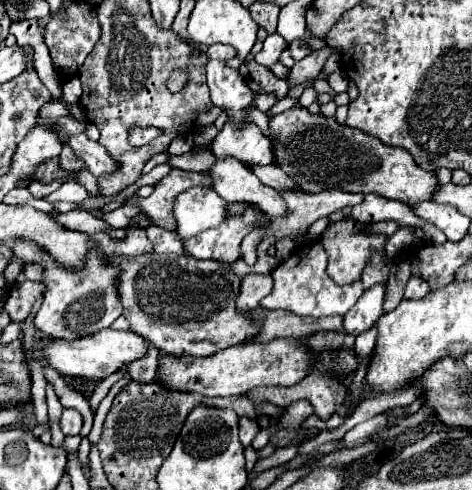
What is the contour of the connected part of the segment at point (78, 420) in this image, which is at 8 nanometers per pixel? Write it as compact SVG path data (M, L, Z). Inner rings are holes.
M64 409L60 425L64 435L78 435L82 429L82 415L76 409Z

